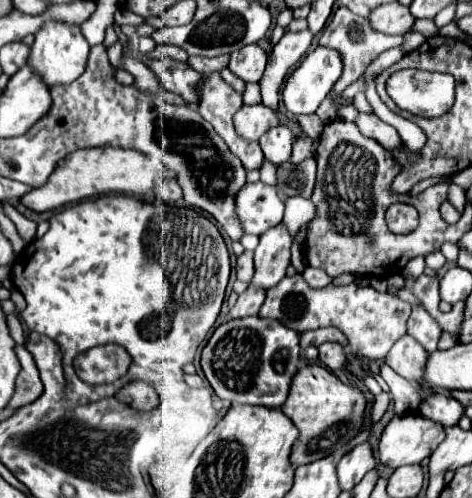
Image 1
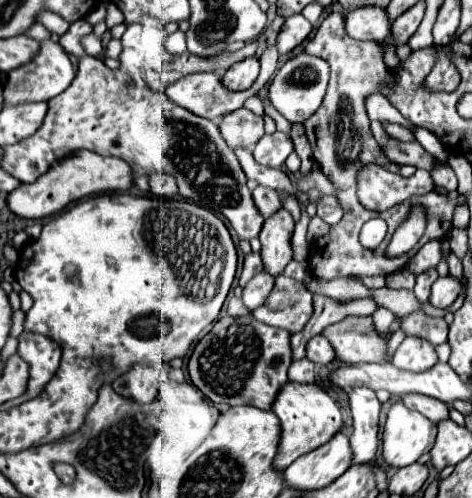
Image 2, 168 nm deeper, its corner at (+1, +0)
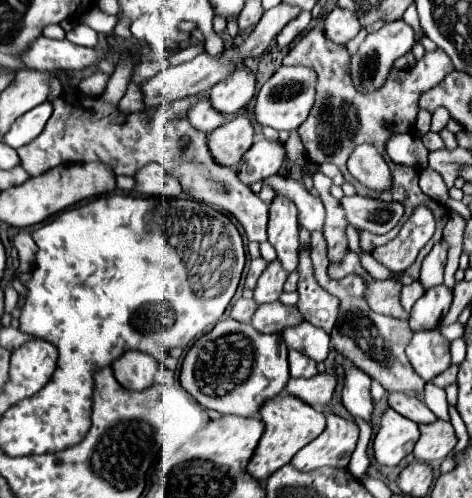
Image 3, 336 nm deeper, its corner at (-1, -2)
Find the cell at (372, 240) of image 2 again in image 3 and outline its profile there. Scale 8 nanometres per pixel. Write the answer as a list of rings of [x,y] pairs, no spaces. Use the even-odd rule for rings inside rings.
[[[345,196],[341,204],[351,226],[373,234],[387,234],[405,214],[405,206],[399,202],[383,202],[367,196]]]

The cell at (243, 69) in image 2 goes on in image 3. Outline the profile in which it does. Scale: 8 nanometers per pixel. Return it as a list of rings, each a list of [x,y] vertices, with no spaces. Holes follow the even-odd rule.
[[[235,72],[211,88],[211,106],[223,116],[237,114],[255,94],[255,74]]]

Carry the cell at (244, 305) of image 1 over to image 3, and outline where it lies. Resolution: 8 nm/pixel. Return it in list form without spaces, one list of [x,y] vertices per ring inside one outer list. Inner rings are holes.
[[[279,260],[271,262],[263,270],[263,274],[259,276],[259,282],[257,282],[257,288],[255,288],[255,296],[253,296],[255,302],[257,304],[275,302],[281,296],[281,292],[283,292],[283,284],[285,284],[287,276],[289,276],[289,272],[283,270]]]

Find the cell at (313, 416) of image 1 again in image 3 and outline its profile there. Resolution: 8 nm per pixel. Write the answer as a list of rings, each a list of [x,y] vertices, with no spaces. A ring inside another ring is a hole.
[[[281,392],[273,400],[267,400],[261,406],[259,416],[261,416],[261,422],[265,424],[265,432],[263,432],[263,436],[261,436],[249,464],[247,464],[247,472],[259,482],[265,482],[275,470],[279,470],[281,466],[291,462],[291,458],[307,442],[315,440],[317,434],[321,434],[323,428],[325,428],[325,416],[321,412],[317,412],[315,408],[311,408],[309,404],[305,404],[301,400],[295,400],[287,392]]]

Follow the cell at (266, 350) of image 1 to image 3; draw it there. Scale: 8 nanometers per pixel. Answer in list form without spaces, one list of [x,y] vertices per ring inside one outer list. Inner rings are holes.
[[[233,318],[221,320],[211,332],[201,336],[181,364],[181,386],[207,410],[257,418],[259,408],[277,396],[289,380],[287,348],[279,334],[261,334],[251,324]]]

